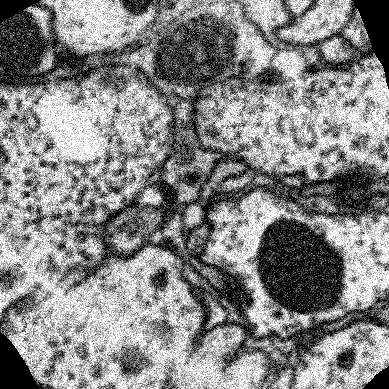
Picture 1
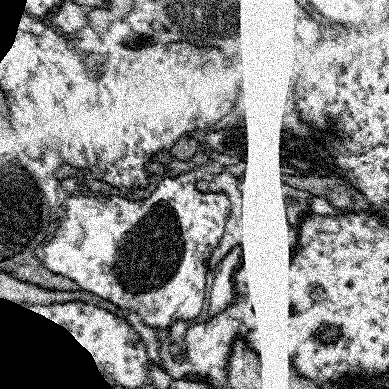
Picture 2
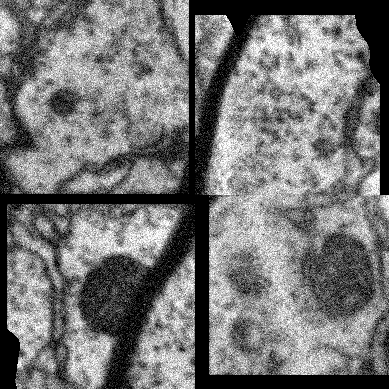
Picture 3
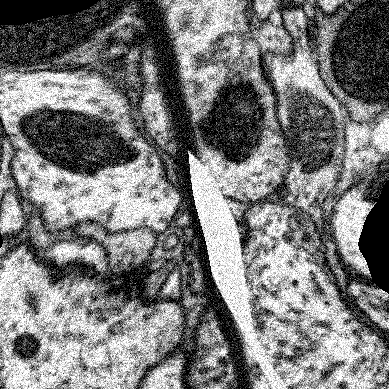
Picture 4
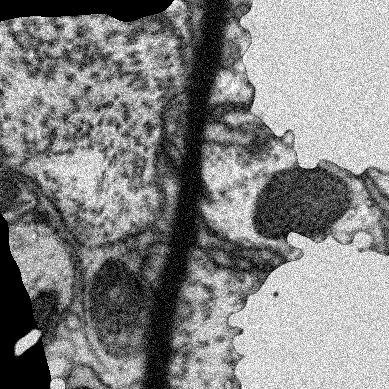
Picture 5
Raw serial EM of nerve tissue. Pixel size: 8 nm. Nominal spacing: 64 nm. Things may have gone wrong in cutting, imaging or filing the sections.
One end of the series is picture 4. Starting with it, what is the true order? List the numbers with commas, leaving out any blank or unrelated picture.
4, 3, 2, 5, 1

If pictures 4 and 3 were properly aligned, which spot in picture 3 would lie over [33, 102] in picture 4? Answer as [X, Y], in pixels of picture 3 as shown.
[103, 346]

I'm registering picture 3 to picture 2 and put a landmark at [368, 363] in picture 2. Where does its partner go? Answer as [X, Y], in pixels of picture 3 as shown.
[48, 54]

